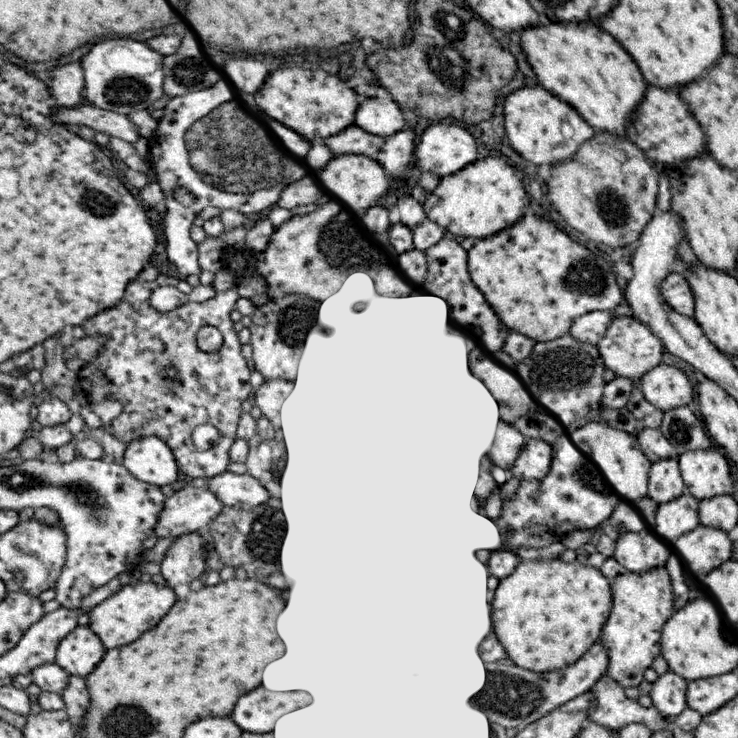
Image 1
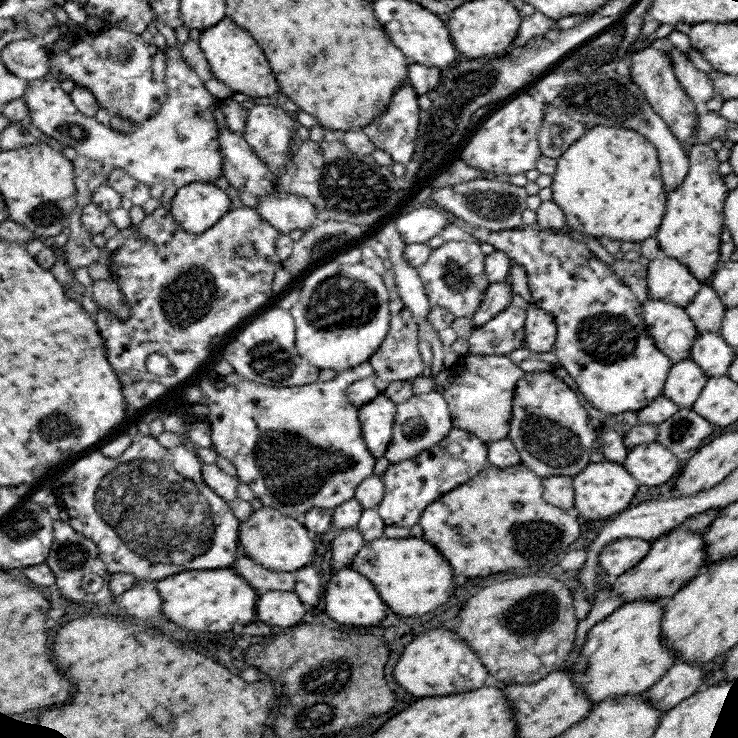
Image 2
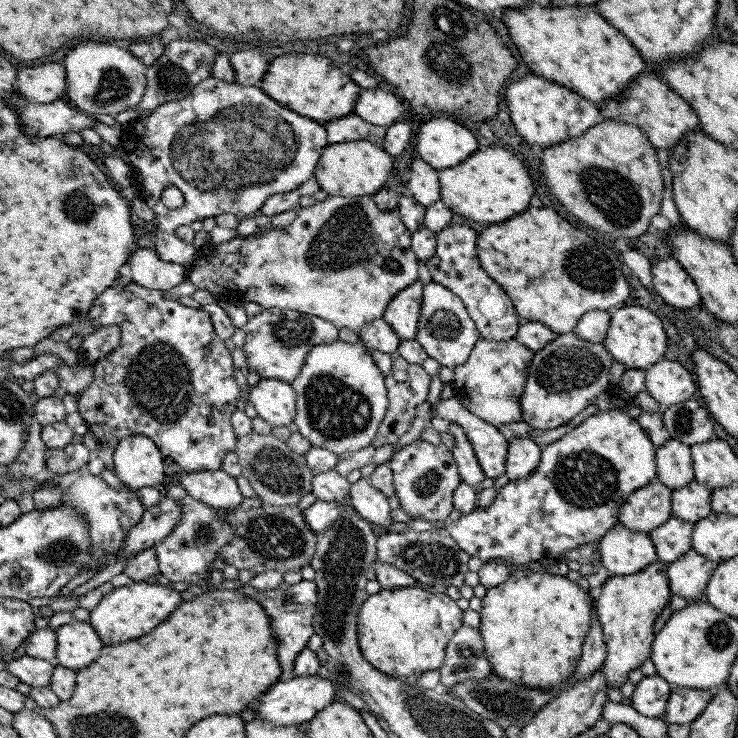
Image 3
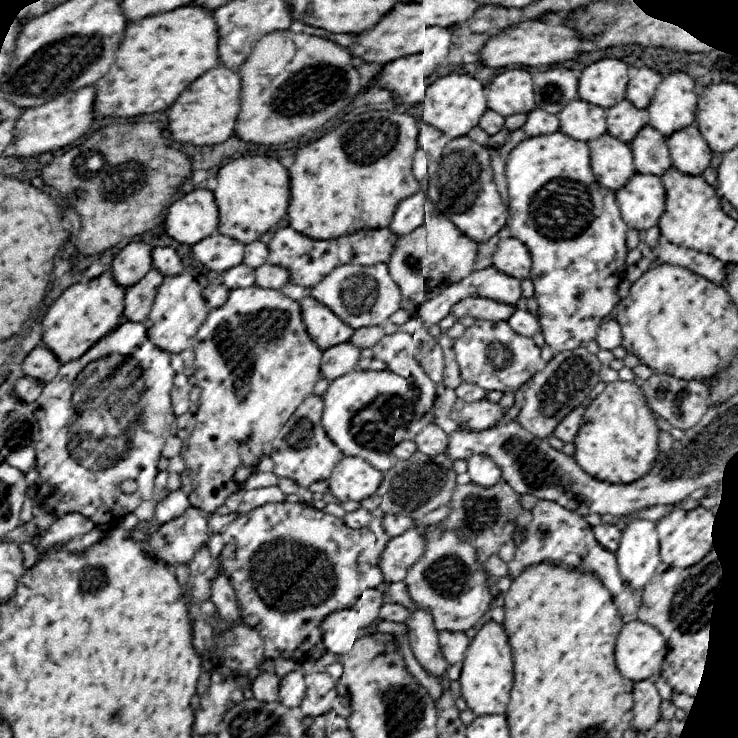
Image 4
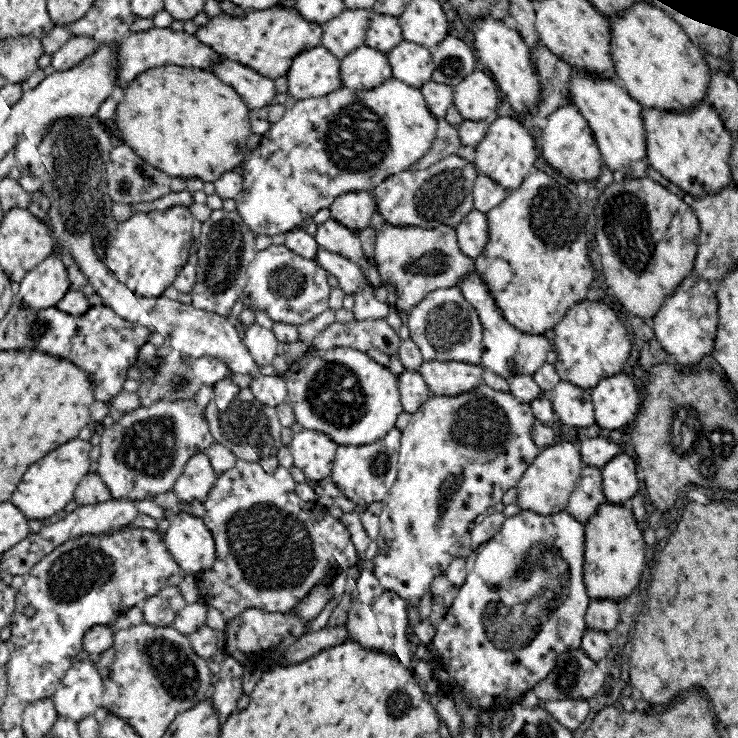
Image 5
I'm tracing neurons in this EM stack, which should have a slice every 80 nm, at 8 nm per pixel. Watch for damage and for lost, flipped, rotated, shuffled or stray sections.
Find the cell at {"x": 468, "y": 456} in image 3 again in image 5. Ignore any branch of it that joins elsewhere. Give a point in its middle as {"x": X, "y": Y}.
{"x": 349, "y": 278}

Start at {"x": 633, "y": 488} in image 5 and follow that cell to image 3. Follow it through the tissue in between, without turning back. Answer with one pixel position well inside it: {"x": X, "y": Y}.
{"x": 377, "y": 107}

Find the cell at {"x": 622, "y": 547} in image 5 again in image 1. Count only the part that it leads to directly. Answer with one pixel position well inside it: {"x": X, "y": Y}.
{"x": 316, "y": 104}

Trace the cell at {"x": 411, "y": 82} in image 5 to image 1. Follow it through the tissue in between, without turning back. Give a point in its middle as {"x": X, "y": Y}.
{"x": 664, "y": 483}

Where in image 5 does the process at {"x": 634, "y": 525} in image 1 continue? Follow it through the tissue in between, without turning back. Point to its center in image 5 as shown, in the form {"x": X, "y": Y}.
{"x": 365, "y": 68}

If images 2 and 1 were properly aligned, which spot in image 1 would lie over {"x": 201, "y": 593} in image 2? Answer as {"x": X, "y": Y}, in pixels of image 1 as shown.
{"x": 295, "y": 103}

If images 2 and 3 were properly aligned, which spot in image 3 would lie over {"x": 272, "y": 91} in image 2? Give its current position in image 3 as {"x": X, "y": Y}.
{"x": 172, "y": 596}

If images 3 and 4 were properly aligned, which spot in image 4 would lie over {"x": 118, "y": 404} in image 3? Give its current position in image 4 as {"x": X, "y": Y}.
{"x": 292, "y": 623}

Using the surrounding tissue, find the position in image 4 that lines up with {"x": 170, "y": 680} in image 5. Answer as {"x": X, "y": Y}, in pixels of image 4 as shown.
{"x": 259, "y": 737}

